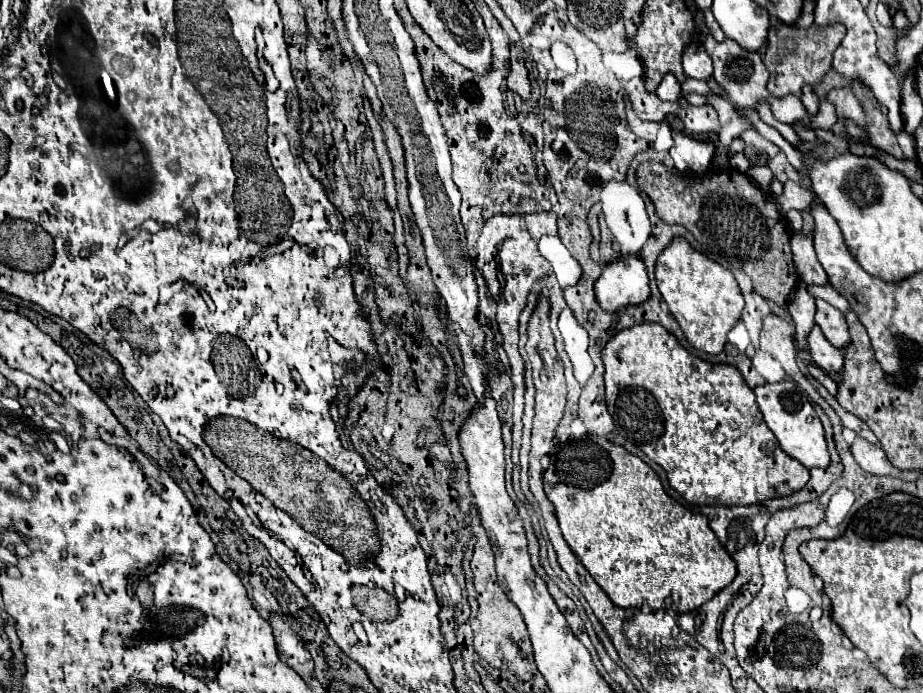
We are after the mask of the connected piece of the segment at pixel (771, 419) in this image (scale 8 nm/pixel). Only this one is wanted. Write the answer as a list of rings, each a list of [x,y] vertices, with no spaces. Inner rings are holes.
[[[793,381],[765,383],[761,387],[755,387],[753,393],[757,397],[757,405],[759,405],[759,409],[761,409],[763,417],[765,417],[767,427],[777,437],[781,449],[787,455],[795,457],[807,469],[813,469],[813,467],[825,469],[831,463],[827,443],[825,443],[825,435],[823,435],[821,419],[817,417],[813,405],[809,403],[807,395],[803,393],[803,389],[797,383],[793,383]]]

